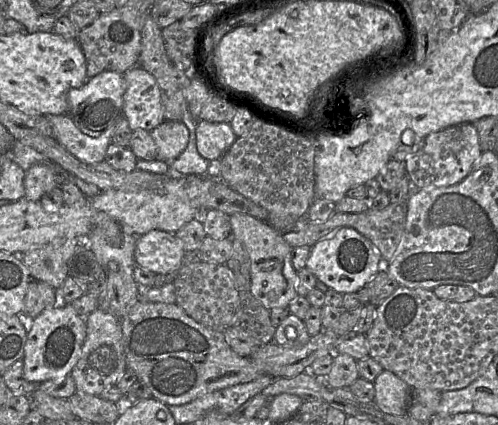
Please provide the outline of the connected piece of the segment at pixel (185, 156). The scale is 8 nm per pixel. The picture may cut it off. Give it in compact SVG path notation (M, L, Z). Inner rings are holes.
M185 112L181 121L189 130L189 140L185 150L172 162L167 175L171 179L177 179L188 175L205 176L208 170L209 160L203 158L196 145L196 126L198 119L191 113Z

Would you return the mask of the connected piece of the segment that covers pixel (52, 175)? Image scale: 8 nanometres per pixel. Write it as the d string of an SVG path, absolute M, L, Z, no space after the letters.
M54 163L35 164L25 172L25 198L39 202L41 198L59 187L64 180L62 170Z

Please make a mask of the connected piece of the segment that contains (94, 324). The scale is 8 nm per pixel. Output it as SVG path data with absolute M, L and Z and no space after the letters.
M100 308L95 309L85 317L86 337L81 348L80 358L72 369L76 392L100 396L107 388L115 386L123 376L126 361L122 345L122 331L120 321L113 315Z

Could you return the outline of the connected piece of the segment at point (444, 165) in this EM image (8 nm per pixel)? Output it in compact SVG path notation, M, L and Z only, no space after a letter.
M463 123L432 132L424 140L423 148L404 161L407 176L413 188L417 189L440 188L459 183L469 174L482 153L473 123Z

